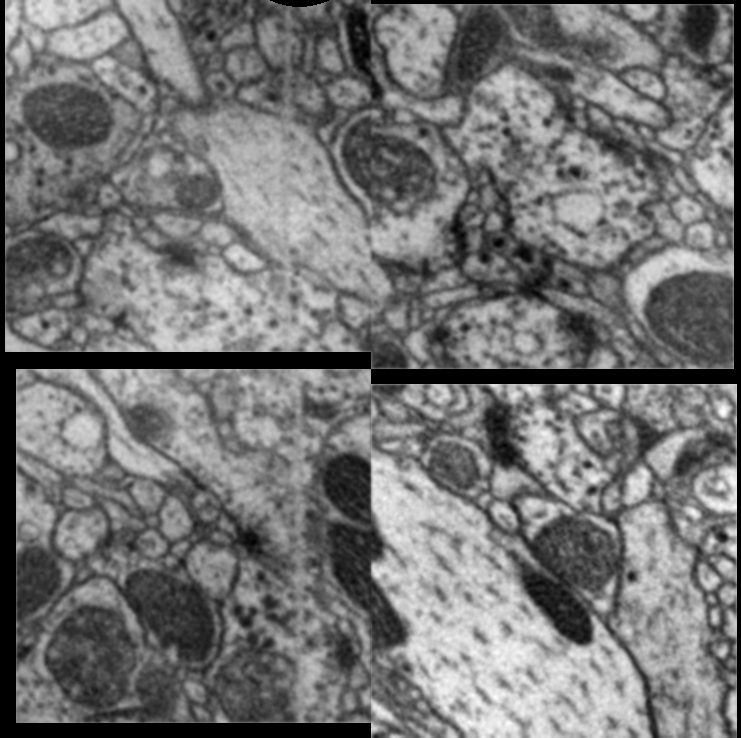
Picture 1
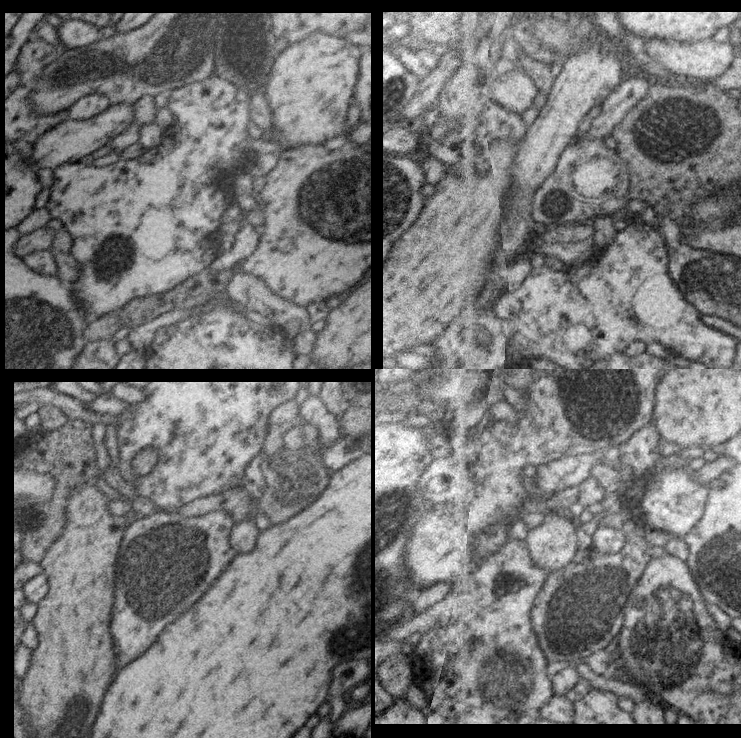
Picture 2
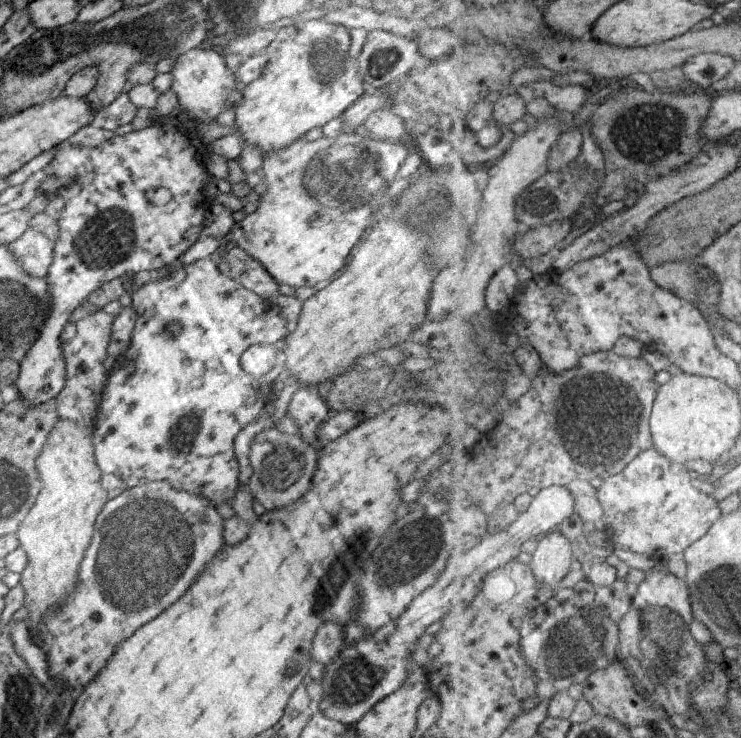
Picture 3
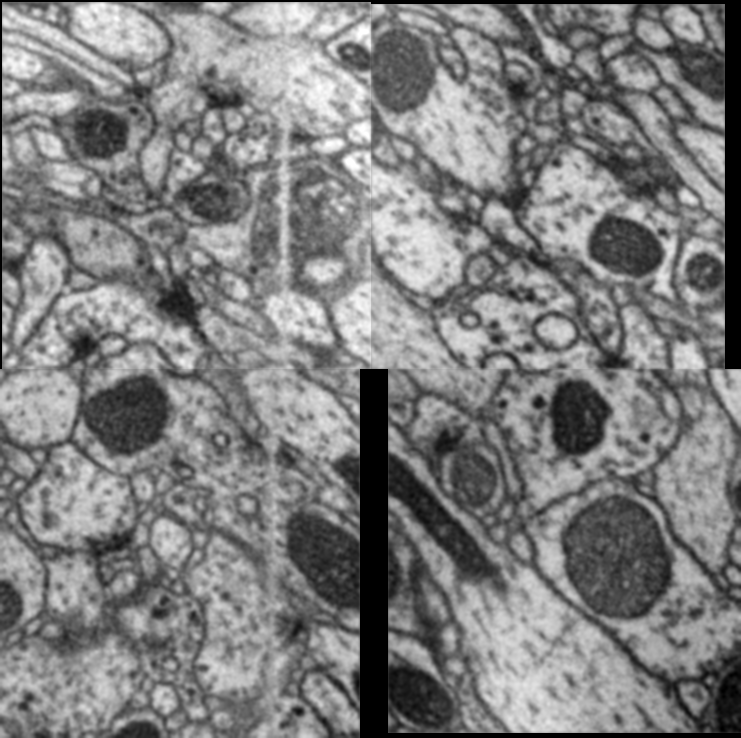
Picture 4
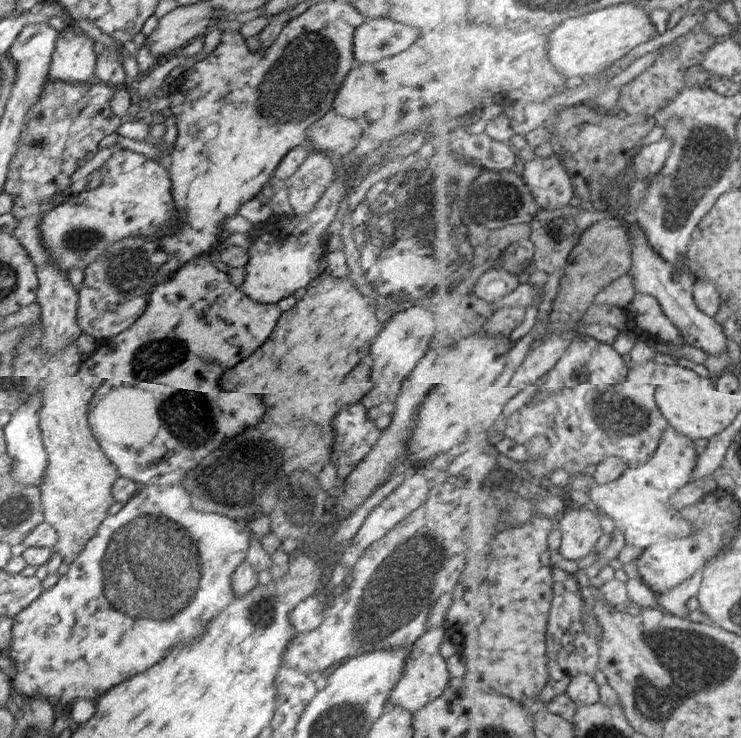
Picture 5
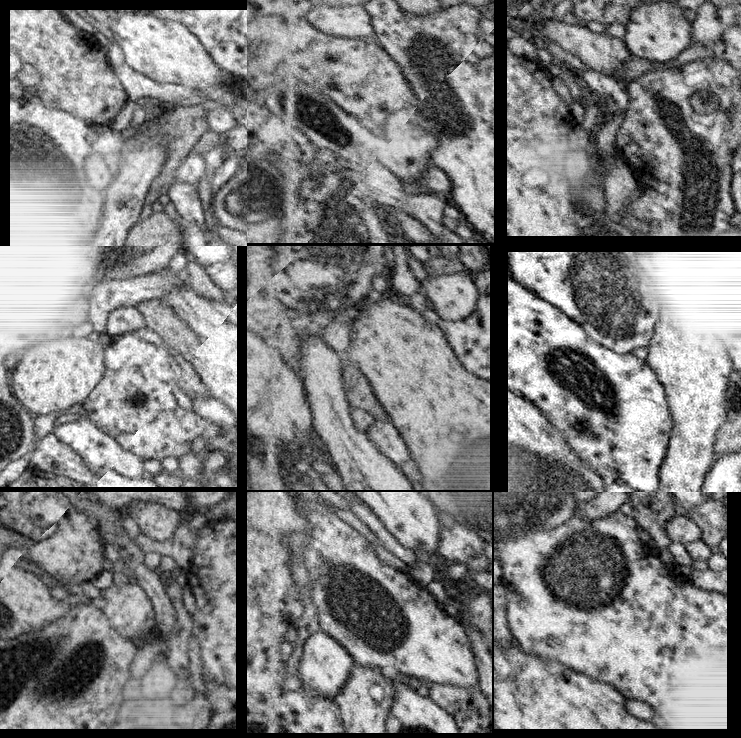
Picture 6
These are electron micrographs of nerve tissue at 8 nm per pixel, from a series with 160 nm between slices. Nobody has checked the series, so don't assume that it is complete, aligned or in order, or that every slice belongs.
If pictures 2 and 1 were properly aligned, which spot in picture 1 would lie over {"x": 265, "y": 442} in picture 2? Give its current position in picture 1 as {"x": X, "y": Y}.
{"x": 484, "y": 431}

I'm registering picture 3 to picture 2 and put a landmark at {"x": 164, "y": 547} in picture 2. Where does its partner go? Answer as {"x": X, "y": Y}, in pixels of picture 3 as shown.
{"x": 151, "y": 521}

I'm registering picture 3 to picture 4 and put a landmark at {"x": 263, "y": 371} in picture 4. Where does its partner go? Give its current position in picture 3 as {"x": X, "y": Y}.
{"x": 466, "y": 372}

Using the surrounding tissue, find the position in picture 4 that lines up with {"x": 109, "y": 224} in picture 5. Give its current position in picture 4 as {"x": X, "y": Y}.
{"x": 599, "y": 228}

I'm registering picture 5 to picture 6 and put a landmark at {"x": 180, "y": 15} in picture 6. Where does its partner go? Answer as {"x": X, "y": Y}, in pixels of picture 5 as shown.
{"x": 560, "y": 13}

